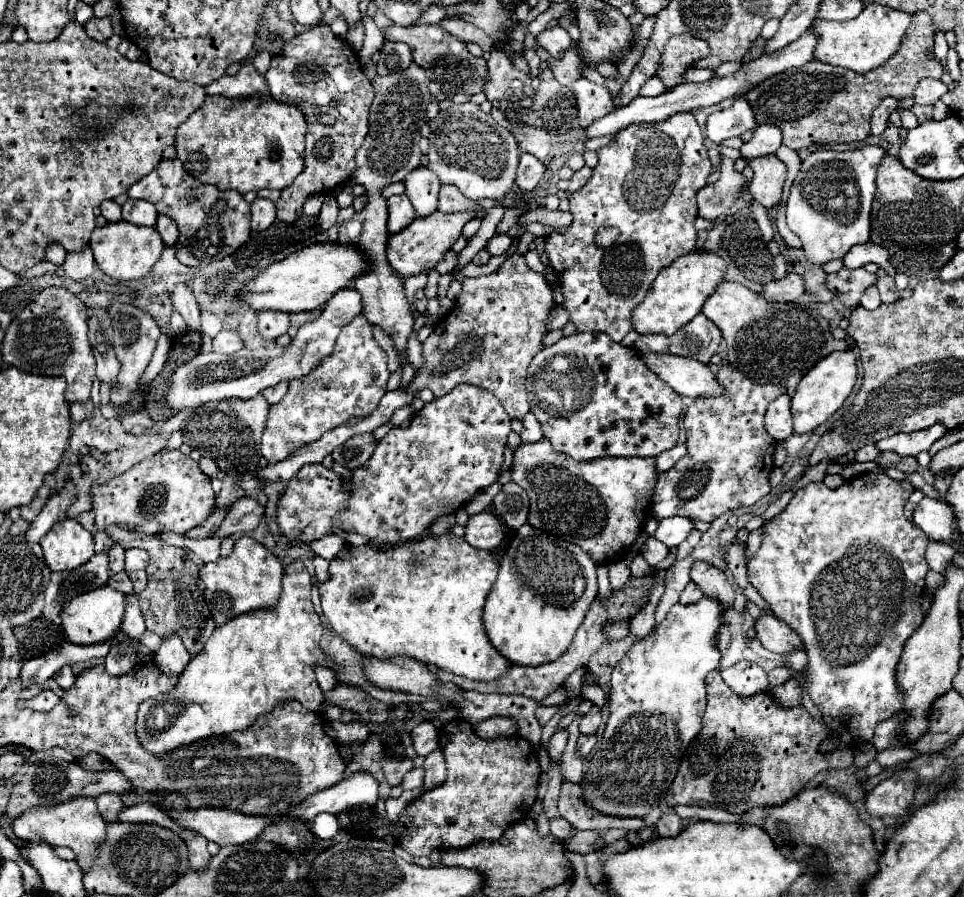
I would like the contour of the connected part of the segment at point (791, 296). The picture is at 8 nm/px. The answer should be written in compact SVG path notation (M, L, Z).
M790 272L782 280L764 284L764 290L760 294L772 302L794 302L796 298L800 298L804 294L804 284L796 272Z

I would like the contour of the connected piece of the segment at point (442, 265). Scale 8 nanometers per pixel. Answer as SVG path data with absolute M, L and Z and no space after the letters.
M446 252L444 254L444 260L442 262L438 262L438 266L436 266L436 270L440 272L440 274L446 274L446 272L452 272L456 268L456 252Z

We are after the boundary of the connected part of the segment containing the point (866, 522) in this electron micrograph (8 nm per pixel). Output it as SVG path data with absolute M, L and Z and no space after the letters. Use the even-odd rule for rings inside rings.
M870 470L864 472L848 482L844 482L840 488L828 488L824 482L816 482L816 484L808 484L806 488L800 488L794 498L790 500L790 504L786 506L786 510L782 514L778 514L774 520L770 520L764 526L764 540L762 546L758 548L758 552L754 554L754 558L748 562L748 578L752 582L752 586L760 592L760 596L768 602L772 614L786 622L792 630L796 630L804 642L806 654L808 654L808 670L804 672L804 680L810 692L812 702L822 710L822 718L824 722L834 730L836 738L828 738L822 744L822 750L832 750L836 744L852 744L852 740L862 740L868 742L872 740L874 728L878 722L892 718L894 714L900 712L902 708L902 692L896 686L896 664L902 656L902 648L904 642L912 636L912 632L924 622L924 612L920 608L920 600L922 600L922 592L924 592L924 578L926 572L930 570L930 566L924 560L924 552L928 546L928 538L926 534L914 526L912 520L908 520L904 516L904 504L908 500L908 496L914 492L914 486L908 480L890 480L886 476L884 470Z

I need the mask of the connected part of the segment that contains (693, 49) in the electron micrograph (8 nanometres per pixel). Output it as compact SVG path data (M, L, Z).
M688 33L681 34L675 39L671 37L664 47L661 65L658 66L656 76L670 90L682 84L682 76L696 60L702 60L708 54L710 54L710 48L700 38L694 38Z

